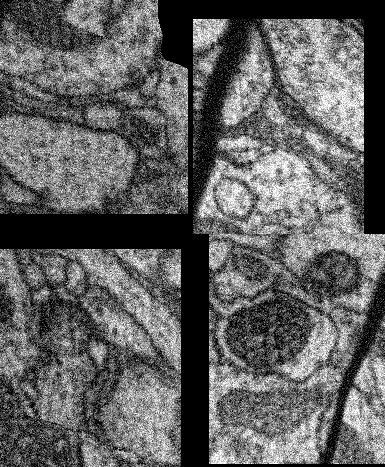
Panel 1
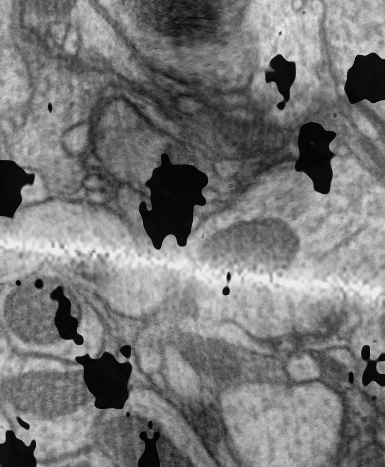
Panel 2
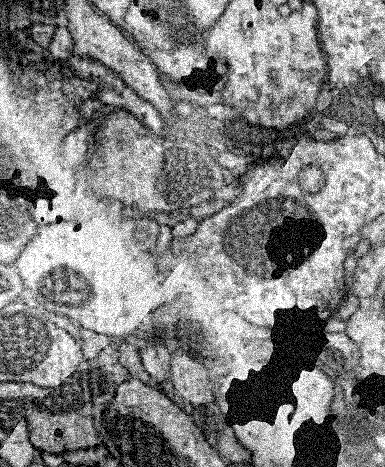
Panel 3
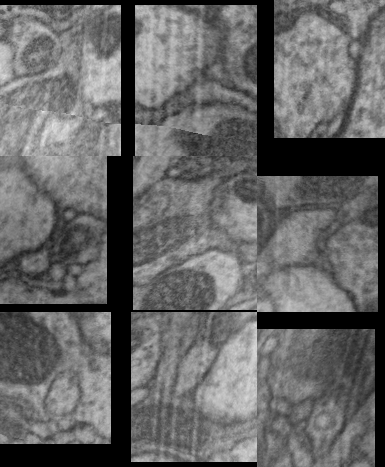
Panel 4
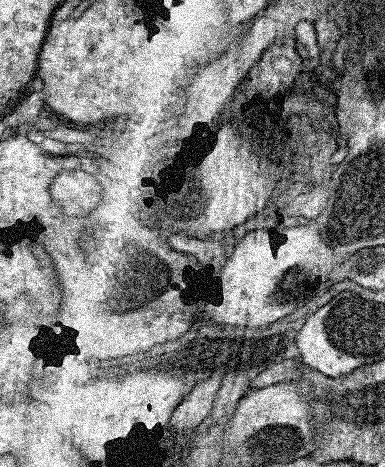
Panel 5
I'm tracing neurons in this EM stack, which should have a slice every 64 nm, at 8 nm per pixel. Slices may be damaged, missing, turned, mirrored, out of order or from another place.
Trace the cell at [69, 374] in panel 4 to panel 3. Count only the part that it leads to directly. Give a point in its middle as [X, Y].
[312, 180]

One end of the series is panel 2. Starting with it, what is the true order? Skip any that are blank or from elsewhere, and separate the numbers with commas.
2, 3, 1, 5, 4

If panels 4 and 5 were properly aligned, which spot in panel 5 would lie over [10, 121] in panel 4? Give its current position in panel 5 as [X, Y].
[350, 212]

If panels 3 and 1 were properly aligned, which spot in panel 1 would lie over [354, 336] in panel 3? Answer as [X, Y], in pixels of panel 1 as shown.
[159, 105]

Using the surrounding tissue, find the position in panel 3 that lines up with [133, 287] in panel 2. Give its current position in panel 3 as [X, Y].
[110, 305]

